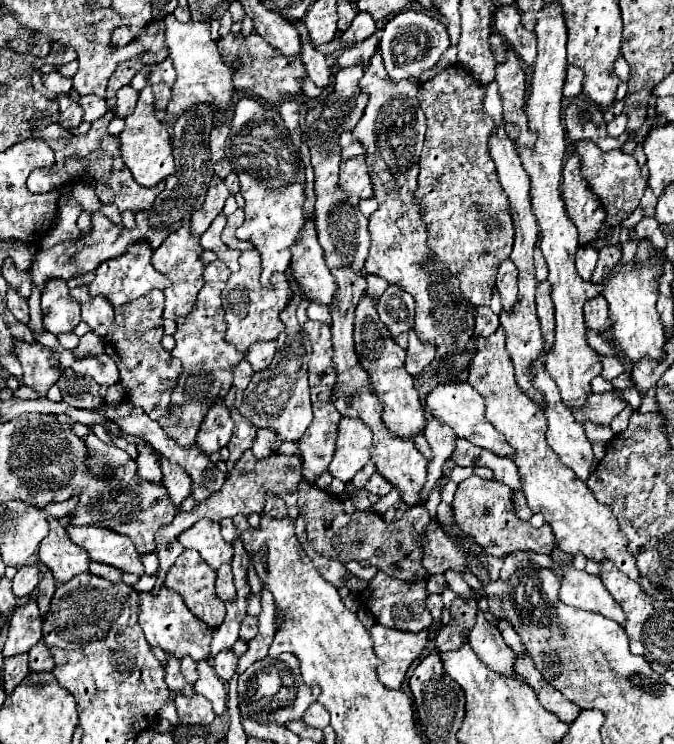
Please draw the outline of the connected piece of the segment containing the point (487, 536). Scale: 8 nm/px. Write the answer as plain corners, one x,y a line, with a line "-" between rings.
472,475
466,481
458,483
458,489
452,501
454,523
460,527
464,535
472,537
474,543
478,543
486,555
502,557
514,551
534,551
534,553
550,555
556,543
552,537
552,529
548,529
548,525
534,529
528,521
518,519
514,513
512,495
514,493
512,489
508,489
508,485

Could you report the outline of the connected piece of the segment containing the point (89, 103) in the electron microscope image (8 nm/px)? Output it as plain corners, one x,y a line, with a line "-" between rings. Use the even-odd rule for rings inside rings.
84,95
84,97
80,97
80,101
78,101
80,105
82,105
82,109
84,109
84,121
88,121
88,123
92,123
92,121
96,121
96,119
100,119
106,111
108,111
108,107
106,107
106,99
98,99
98,97
92,97
92,95

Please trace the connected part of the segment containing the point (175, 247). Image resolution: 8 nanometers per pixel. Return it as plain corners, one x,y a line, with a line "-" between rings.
184,225
182,229
178,229
176,233
172,233
172,237
168,237
164,241
164,245
160,245
154,255
152,255
152,265
156,271
160,271
162,275
166,275
172,281
172,287
164,291
166,295
166,309
164,309
164,317
166,319
182,319
192,311
192,305
196,301
198,291
204,285
202,273
204,273
204,261
200,259
202,255
202,247
198,243
198,239
192,239
190,235
190,225

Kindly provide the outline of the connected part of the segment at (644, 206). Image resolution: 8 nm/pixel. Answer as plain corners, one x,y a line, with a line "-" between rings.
646,189
642,201
640,201
640,209
644,213
644,217
654,217
656,213
656,203
658,203
658,197
652,193
652,189

